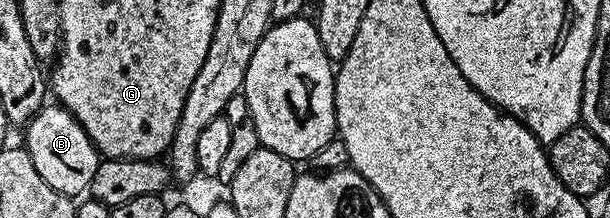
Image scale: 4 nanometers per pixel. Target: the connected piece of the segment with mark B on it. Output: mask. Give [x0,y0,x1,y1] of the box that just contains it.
[23,103,99,198]

